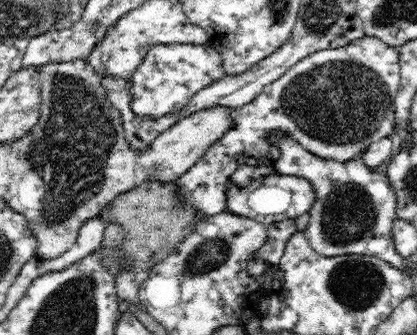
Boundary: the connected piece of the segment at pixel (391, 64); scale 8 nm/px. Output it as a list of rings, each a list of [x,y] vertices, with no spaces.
[[[361,37],[343,47],[319,50],[300,59],[277,81],[266,85],[253,102],[232,111],[232,126],[218,139],[218,142],[213,142],[205,150],[193,167],[174,181],[178,187],[178,197],[184,203],[189,203],[186,207],[195,209],[207,218],[226,212],[227,181],[232,173],[242,165],[273,166],[281,155],[279,146],[271,144],[269,140],[273,131],[292,137],[307,151],[323,159],[339,162],[356,159],[372,143],[393,133],[394,101],[399,91],[400,71],[397,49],[376,37]]]

